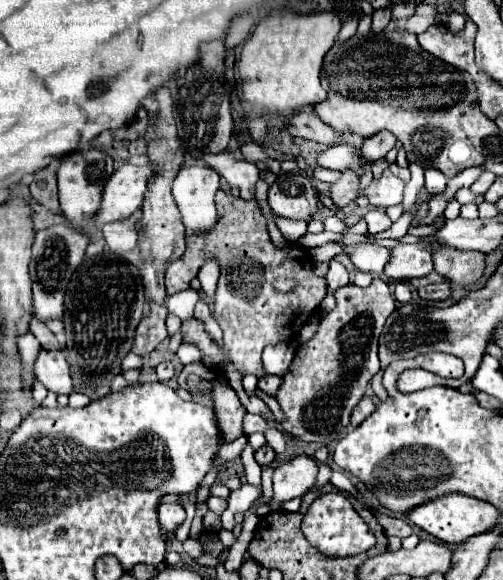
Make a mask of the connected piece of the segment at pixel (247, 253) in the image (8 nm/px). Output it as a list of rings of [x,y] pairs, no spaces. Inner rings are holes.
[[[217,191],[215,195],[219,223],[213,231],[205,235],[189,235],[185,253],[167,267],[165,285],[167,293],[173,295],[189,287],[189,281],[197,275],[205,259],[217,259],[221,265],[221,277],[215,291],[213,319],[223,331],[223,345],[219,347],[205,331],[205,323],[199,319],[183,321],[181,333],[183,343],[193,343],[203,353],[203,365],[219,375],[225,375],[227,361],[241,373],[253,373],[255,377],[265,377],[261,353],[267,345],[279,345],[283,341],[297,337],[297,331],[317,313],[321,301],[327,295],[327,281],[317,277],[311,269],[311,255],[299,245],[287,245],[277,249],[267,233],[265,217],[255,201],[243,201],[241,197]],[[275,279],[293,279],[297,285],[289,293],[281,293],[273,287]]]

